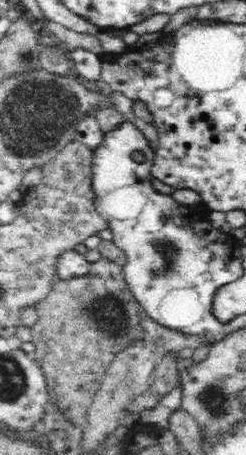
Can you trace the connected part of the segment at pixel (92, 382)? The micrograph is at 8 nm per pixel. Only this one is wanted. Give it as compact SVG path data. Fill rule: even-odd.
M104 257L93 262L91 266L91 271L85 276L72 279L60 278L53 282L51 292L37 307L39 321L31 327L32 342L35 344L35 350L31 356L37 360L39 366L42 360L47 360L45 366L41 366L42 373L46 376L45 382L58 384L59 401L68 411L76 408L80 415L84 415L93 394L103 386L105 374L111 370L115 362L115 352L119 352L121 356L121 352L129 344L144 337L138 315L139 302L135 300L125 282L122 266Z

